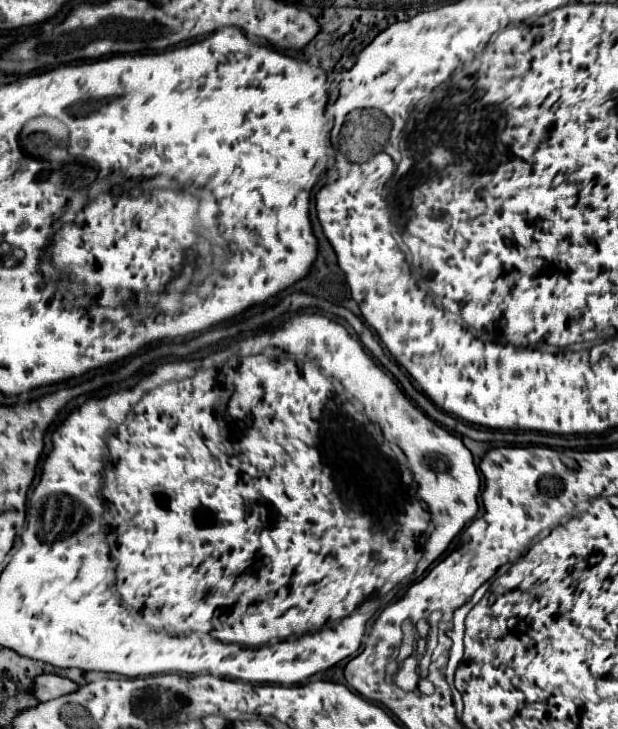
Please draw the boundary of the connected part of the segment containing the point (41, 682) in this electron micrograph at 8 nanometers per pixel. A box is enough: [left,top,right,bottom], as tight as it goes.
[35,674,79,702]

